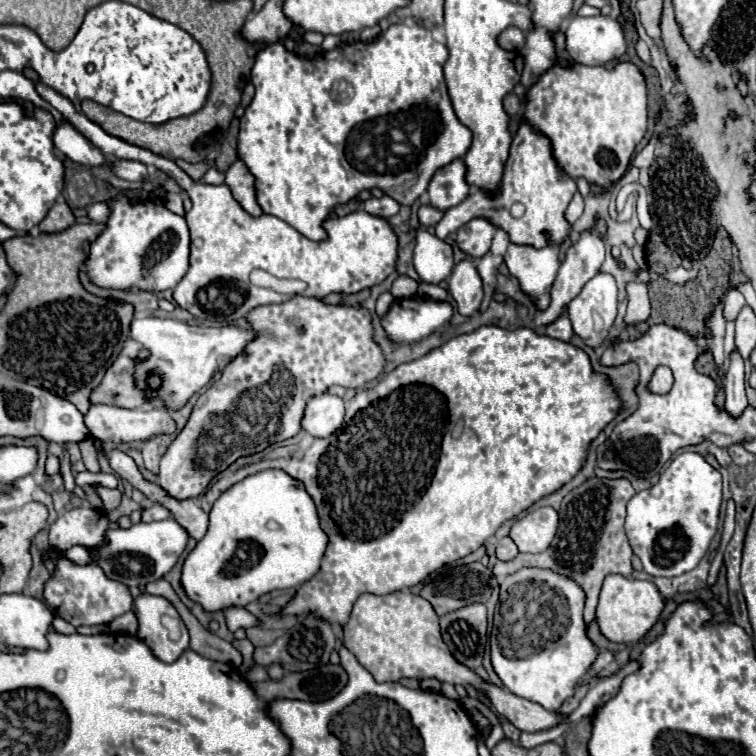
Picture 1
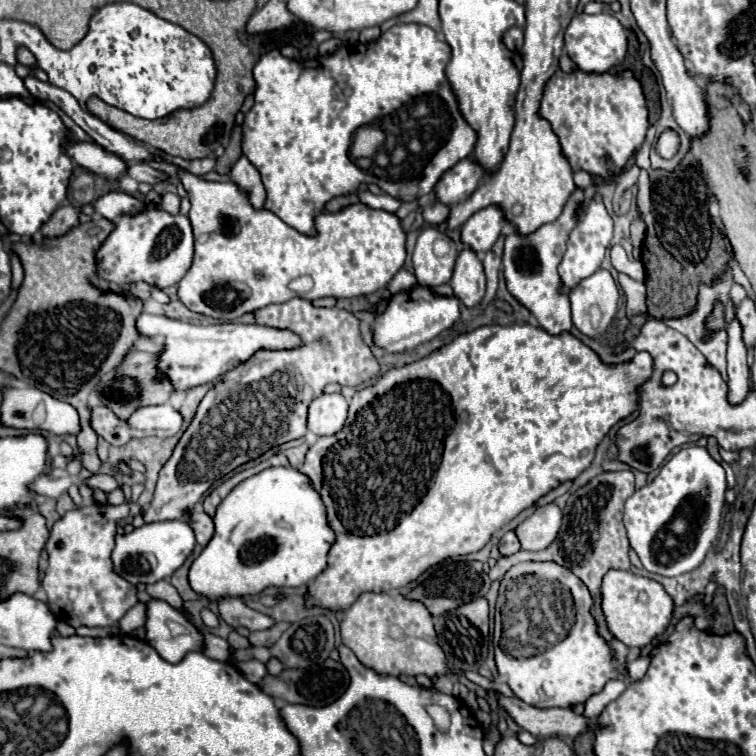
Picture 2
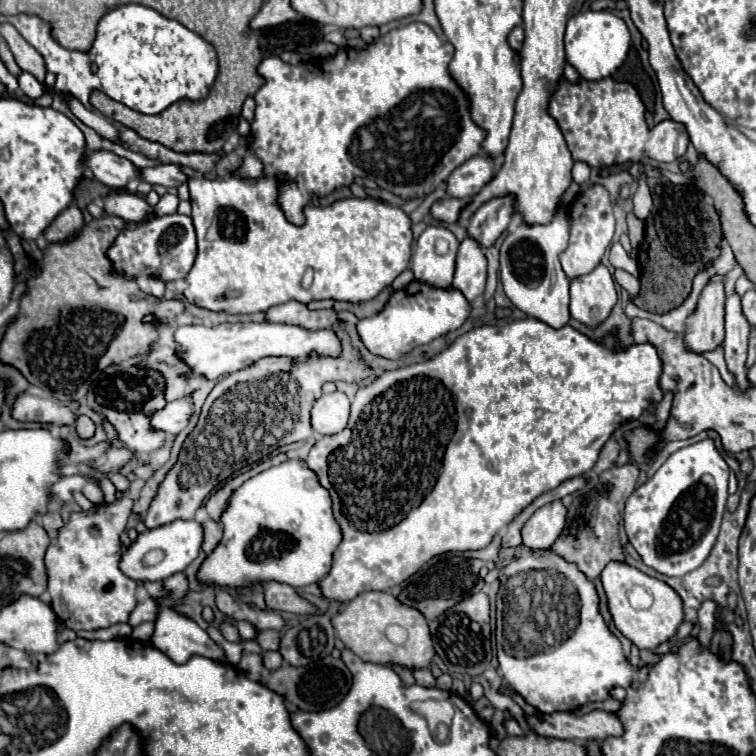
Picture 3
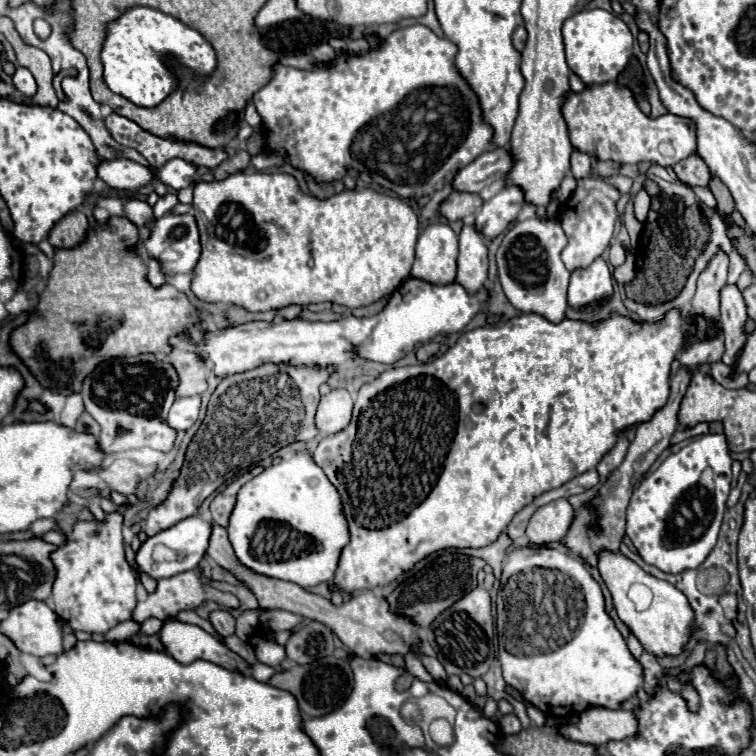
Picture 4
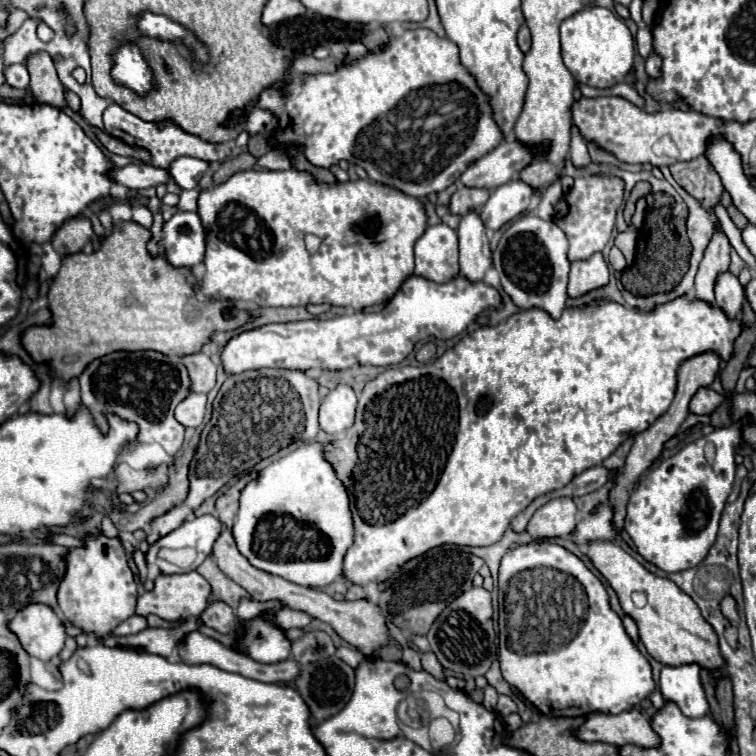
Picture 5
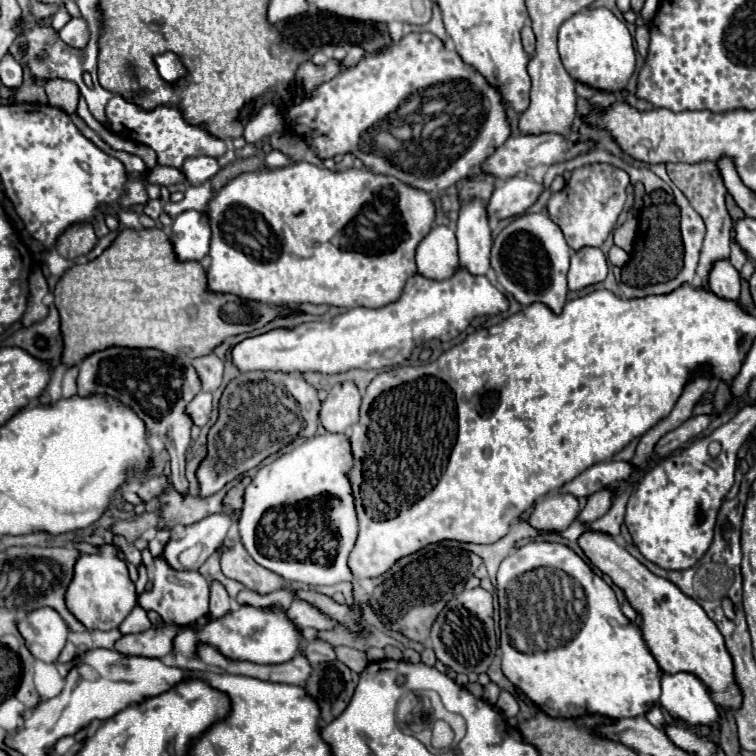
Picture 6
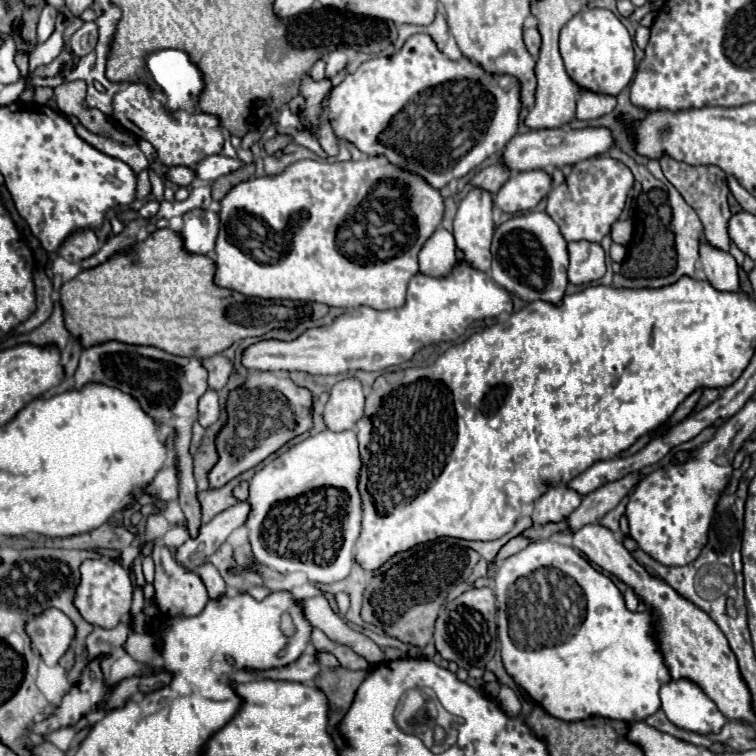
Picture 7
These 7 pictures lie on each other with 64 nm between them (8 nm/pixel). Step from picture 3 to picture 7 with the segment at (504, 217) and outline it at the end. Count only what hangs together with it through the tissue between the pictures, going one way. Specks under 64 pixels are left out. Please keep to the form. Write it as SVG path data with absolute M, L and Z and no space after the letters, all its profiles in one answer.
M542 170L516 172L506 182L504 188L494 196L494 206L506 214L532 210L552 188L550 174Z

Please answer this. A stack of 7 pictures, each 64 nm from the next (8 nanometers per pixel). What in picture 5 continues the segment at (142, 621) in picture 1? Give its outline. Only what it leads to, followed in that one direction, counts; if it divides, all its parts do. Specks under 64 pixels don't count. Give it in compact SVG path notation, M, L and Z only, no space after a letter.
M198 630L184 634L184 638L178 642L178 656L188 664L214 664L220 670L236 672L240 676L246 676L246 678L252 678L252 680L258 680L258 682L280 682L280 680L292 682L298 676L298 664L294 660L284 660L284 662L278 662L278 664L260 664L260 662L256 662L256 660L252 660L244 654L234 652L232 648L220 644L218 640L204 636Z

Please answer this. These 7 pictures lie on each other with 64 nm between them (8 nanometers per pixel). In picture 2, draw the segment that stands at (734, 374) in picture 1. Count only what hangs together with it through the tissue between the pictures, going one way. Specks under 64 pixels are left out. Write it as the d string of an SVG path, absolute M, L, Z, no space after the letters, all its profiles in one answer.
M734 320L728 324L728 400L740 404L748 396L750 370L746 364L746 346L742 342L742 328Z

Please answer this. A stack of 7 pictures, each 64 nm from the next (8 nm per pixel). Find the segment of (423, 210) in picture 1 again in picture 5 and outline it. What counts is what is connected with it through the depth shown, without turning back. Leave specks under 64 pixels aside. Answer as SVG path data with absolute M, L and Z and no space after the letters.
M458 184L458 190L450 198L450 212L464 216L464 212L472 212L472 208L480 210L488 200L488 190L478 188L466 188Z

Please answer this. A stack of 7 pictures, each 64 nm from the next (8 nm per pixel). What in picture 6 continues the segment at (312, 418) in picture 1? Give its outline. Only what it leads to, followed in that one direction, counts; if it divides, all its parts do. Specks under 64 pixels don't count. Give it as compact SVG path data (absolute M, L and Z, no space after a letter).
M352 382L336 384L322 402L320 422L332 434L346 434L358 420L360 392Z

